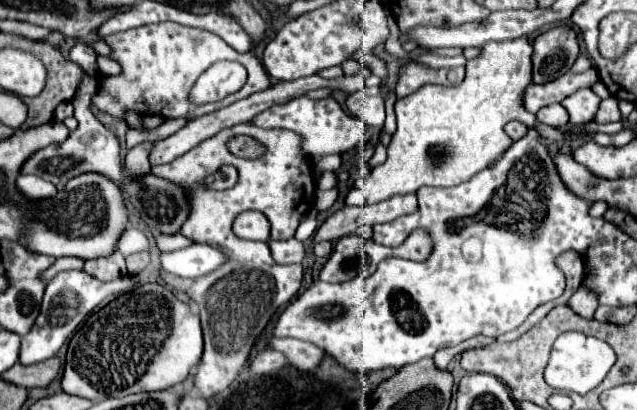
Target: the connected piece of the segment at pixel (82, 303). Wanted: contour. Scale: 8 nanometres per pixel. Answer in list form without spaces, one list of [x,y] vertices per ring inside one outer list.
[[[83,269],[57,273],[47,283],[47,289],[45,289],[45,295],[43,295],[43,303],[41,303],[41,311],[39,311],[31,331],[21,341],[19,361],[23,365],[31,365],[31,363],[39,363],[43,359],[55,357],[57,351],[61,349],[61,345],[77,329],[77,325],[85,319],[87,313],[91,313],[107,297],[127,293],[127,291],[131,291],[135,287],[137,287],[137,277],[133,277],[133,275],[123,275],[123,277],[113,279],[113,281],[99,281],[97,277],[85,273]]]

